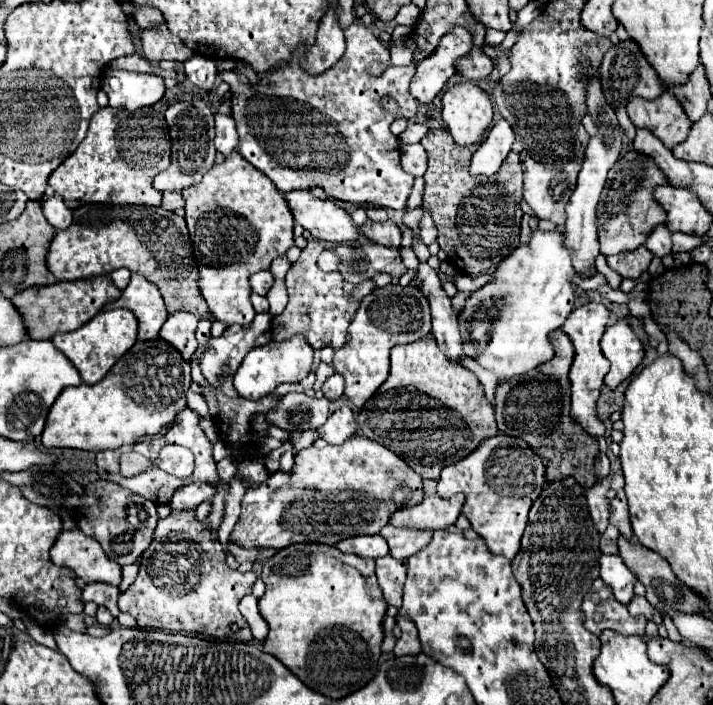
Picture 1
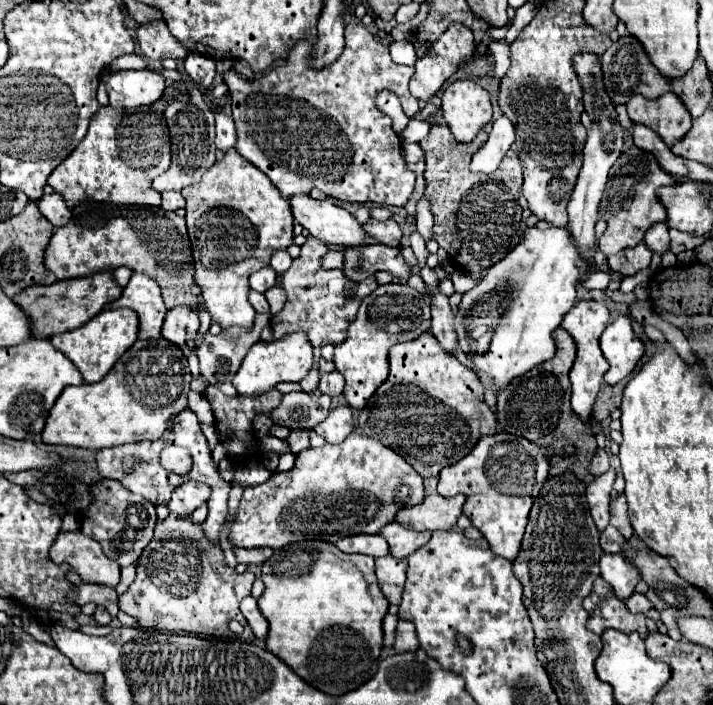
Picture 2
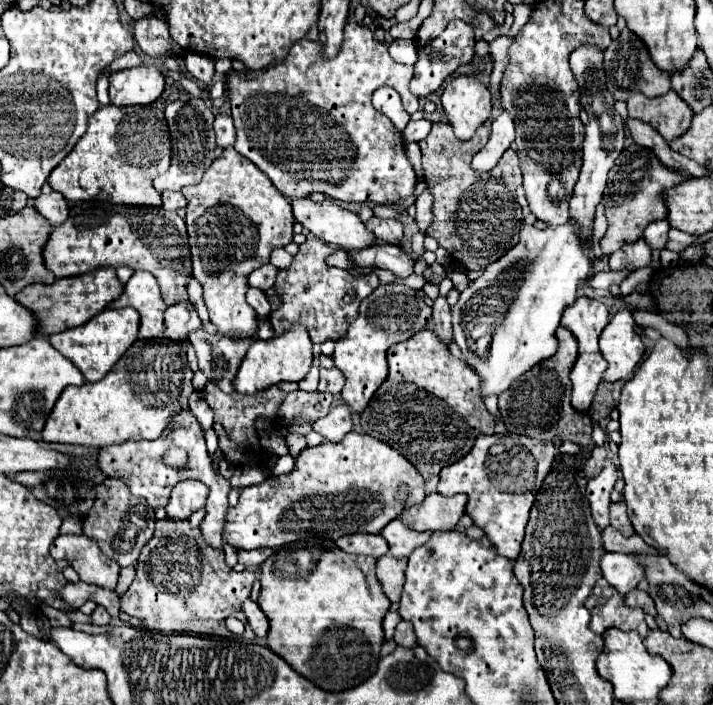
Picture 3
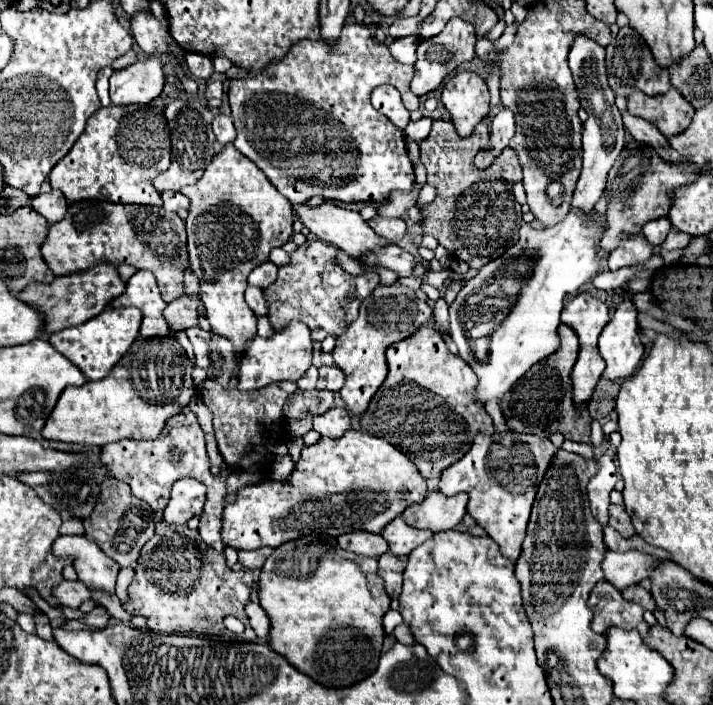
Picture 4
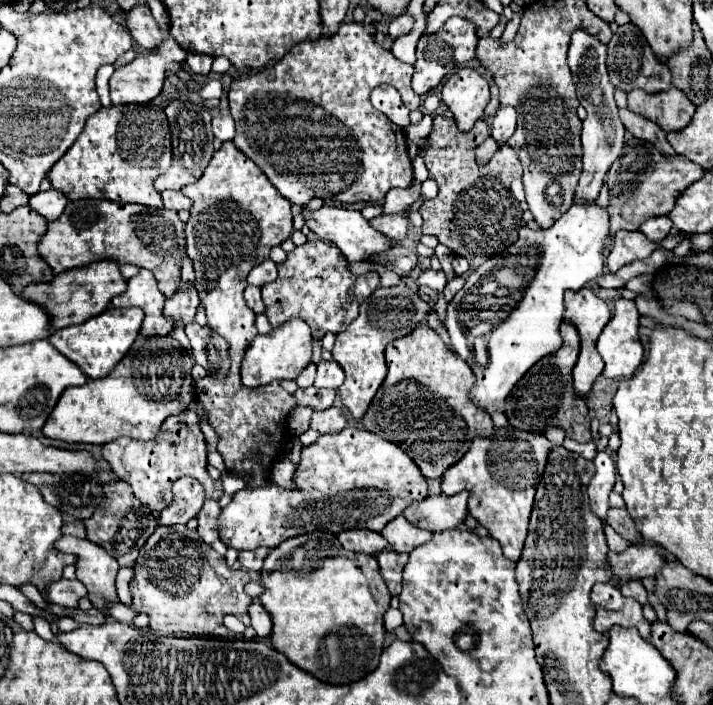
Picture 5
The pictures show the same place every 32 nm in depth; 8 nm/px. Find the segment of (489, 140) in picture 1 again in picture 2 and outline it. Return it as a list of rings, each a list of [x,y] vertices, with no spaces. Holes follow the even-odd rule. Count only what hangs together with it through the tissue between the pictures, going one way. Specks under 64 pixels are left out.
[[[500,116],[490,130],[490,136],[486,140],[486,144],[482,146],[482,152],[476,152],[472,156],[472,164],[470,170],[472,172],[482,172],[482,174],[492,174],[502,158],[506,156],[506,152],[510,150],[510,146],[514,144],[514,126],[506,116]]]

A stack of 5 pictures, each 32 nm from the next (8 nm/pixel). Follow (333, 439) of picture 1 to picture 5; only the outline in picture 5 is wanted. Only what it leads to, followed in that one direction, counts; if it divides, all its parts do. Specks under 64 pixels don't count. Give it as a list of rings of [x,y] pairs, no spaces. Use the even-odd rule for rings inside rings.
[[[340,406],[312,414],[312,428],[320,434],[336,434],[348,426],[348,414]]]

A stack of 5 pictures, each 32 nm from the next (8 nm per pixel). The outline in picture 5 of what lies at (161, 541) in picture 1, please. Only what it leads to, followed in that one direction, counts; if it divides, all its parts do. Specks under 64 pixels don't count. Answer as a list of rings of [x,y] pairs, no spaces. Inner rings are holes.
[[[158,526],[148,538],[148,544],[140,548],[140,560],[136,560],[134,578],[129,585],[132,594],[130,608],[136,614],[146,614],[150,618],[148,626],[160,636],[228,636],[230,632],[222,624],[222,618],[226,614],[234,614],[246,624],[246,640],[256,640],[256,632],[252,632],[248,616],[252,598],[244,592],[246,582],[250,582],[250,574],[246,570],[228,568],[226,560],[214,548],[208,548],[196,530],[188,530],[186,526]]]

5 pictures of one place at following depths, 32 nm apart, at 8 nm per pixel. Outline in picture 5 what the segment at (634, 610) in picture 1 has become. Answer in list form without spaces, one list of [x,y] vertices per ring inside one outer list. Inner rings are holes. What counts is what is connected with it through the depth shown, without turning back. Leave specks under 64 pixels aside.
[[[630,580],[630,582],[626,582],[624,586],[620,586],[620,592],[622,592],[624,596],[630,596],[630,598],[638,600],[642,606],[650,604],[650,602],[648,602],[648,592],[644,590],[644,586],[642,586],[640,580]]]

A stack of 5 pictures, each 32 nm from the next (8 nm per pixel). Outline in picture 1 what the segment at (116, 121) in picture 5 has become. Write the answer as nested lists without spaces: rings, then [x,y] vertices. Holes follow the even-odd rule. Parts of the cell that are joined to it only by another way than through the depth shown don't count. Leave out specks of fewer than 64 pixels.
[[[106,106],[92,116],[88,136],[78,150],[52,172],[48,184],[64,198],[70,210],[90,202],[160,206],[160,192],[152,188],[152,180],[168,166],[170,134],[162,116],[144,110],[128,112]]]

